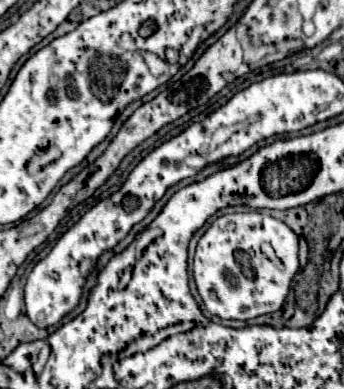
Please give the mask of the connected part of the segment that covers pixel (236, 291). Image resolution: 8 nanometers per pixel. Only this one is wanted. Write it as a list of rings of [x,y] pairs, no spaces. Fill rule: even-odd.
[[[248,211],[218,217],[202,235],[194,255],[194,281],[212,315],[220,319],[254,319],[278,311],[298,273],[298,235],[280,219]]]

